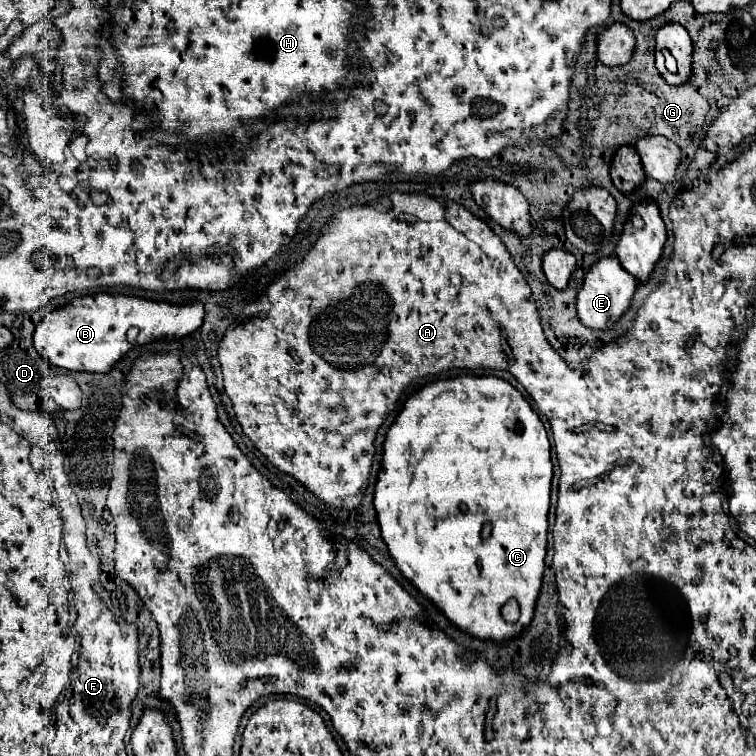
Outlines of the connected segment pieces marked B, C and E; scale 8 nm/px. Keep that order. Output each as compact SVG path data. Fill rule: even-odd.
M86 295L76 297L70 305L52 311L34 331L34 347L56 367L74 373L108 373L131 349L126 341L126 331L132 327L140 329L138 347L152 341L174 341L182 339L200 329L204 319L202 303L170 305L154 303L132 295Z
M456 377L456 379L444 379L426 385L422 391L412 395L392 427L386 433L384 441L384 457L382 457L382 469L378 473L376 493L374 493L374 507L378 513L378 523L382 529L382 539L390 549L392 559L396 561L396 567L402 571L402 575L426 597L430 599L446 619L462 629L464 633L470 633L472 637L482 637L482 641L494 641L494 643L508 643L514 641L514 637L520 637L526 627L530 625L536 609L536 601L542 587L544 577L544 555L546 555L546 529L548 529L548 509L550 509L550 481L552 481L552 461L550 461L550 443L548 433L536 415L532 411L530 403L522 397L518 389L514 389L508 381L498 377ZM490 525L490 537L482 539L482 527ZM508 599L516 599L520 603L520 619L516 623L508 623L500 609Z
M616 257L600 259L586 273L584 287L580 289L580 293L576 297L578 319L590 329L610 329L610 327L614 327L616 321L630 309L636 287L638 287L638 281L626 269L622 269L622 265Z

